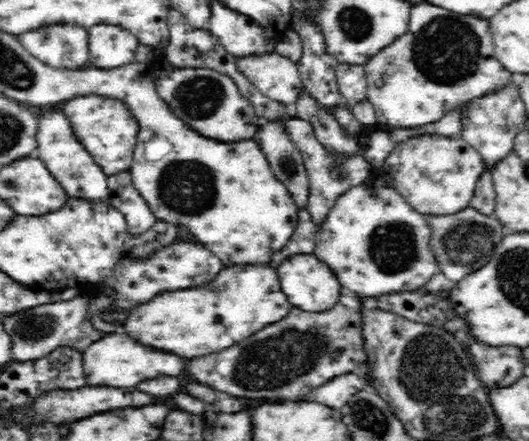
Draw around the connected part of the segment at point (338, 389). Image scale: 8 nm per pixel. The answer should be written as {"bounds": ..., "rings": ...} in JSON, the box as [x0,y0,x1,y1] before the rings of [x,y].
{"bounds":[305,374,368,409],"rings":[[[344,374],[332,378],[317,390],[311,390],[305,398],[313,398],[317,402],[325,402],[327,406],[340,409],[354,394],[368,389],[368,382],[361,380],[358,374]]]}

